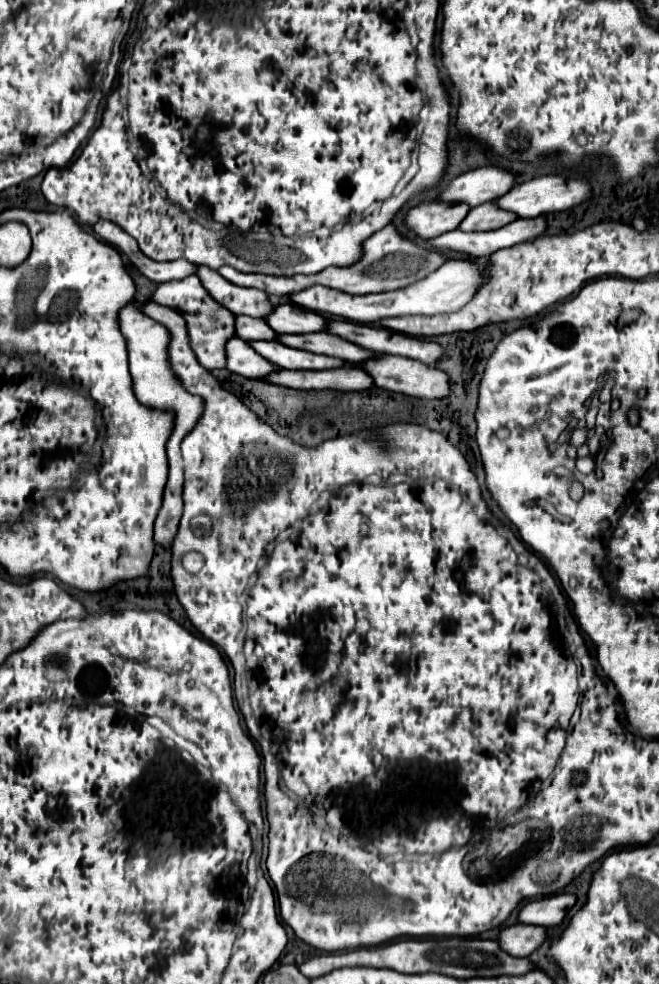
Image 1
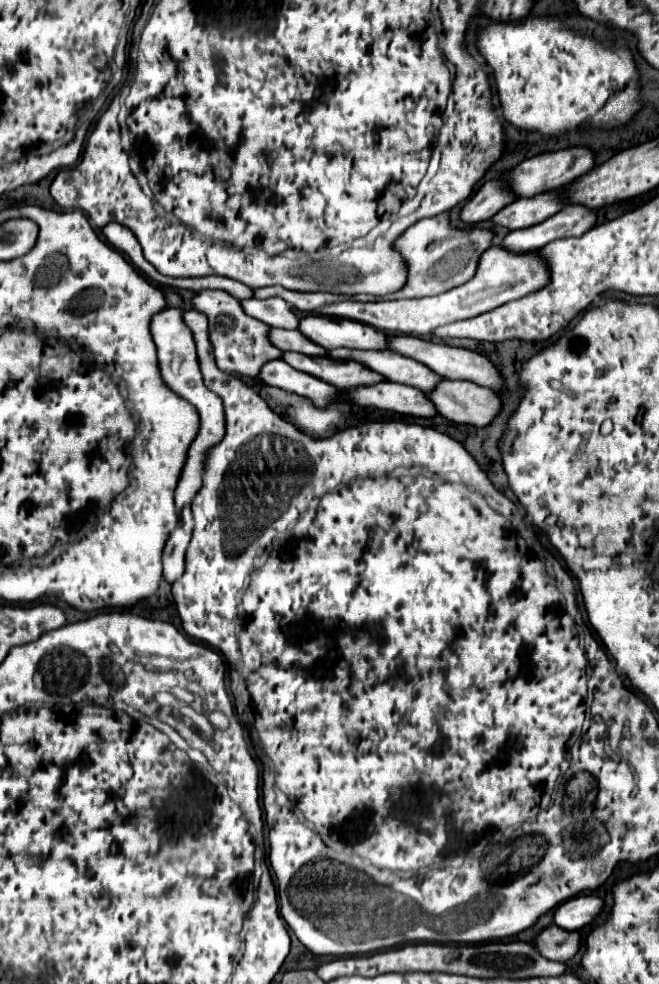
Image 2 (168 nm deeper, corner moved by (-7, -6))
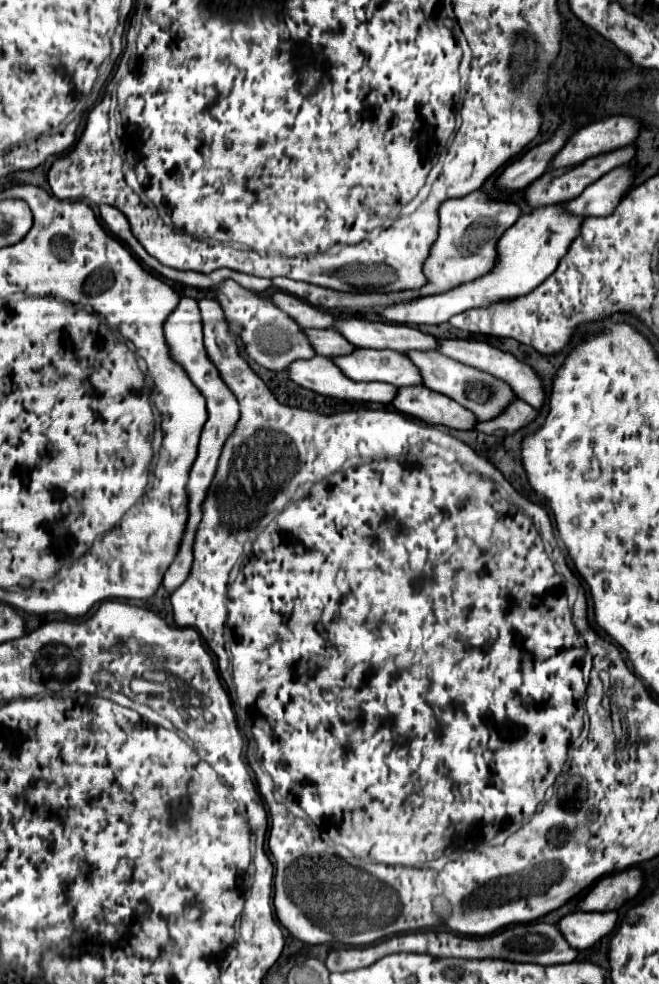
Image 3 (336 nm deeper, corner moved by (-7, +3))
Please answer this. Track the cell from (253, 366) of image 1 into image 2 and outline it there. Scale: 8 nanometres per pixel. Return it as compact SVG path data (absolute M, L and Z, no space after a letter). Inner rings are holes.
M284 360L266 362L260 368L258 378L268 386L276 386L276 388L294 392L298 396L310 398L316 406L328 406L330 402L334 402L334 396L338 396L334 386L330 386L324 380L318 380L306 372L294 370Z

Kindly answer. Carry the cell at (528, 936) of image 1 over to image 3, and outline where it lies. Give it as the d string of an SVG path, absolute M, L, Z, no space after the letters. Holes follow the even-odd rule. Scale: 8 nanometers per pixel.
M576 911L560 919L558 927L564 933L566 941L576 947L576 949L588 949L616 927L618 913L586 913L586 911Z

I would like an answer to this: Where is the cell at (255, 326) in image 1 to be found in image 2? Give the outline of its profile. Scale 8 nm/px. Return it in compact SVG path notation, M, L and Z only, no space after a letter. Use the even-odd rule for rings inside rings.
M270 328L268 330L268 338L272 340L272 344L276 348L280 348L282 352L286 350L294 350L294 352L302 352L306 356L324 356L326 350L320 348L318 344L314 344L312 340L308 340L306 336L302 336L298 330L280 330L280 328Z

